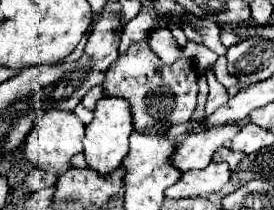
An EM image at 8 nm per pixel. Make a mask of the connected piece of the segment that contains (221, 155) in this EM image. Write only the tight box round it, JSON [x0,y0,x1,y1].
[213,147,246,171]

